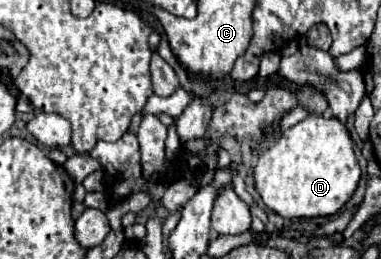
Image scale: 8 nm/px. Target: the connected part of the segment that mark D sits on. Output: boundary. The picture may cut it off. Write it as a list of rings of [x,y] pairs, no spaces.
[[[309,115],[305,121],[285,129],[279,141],[259,155],[255,165],[255,191],[261,195],[263,203],[283,219],[313,219],[335,215],[351,199],[359,177],[361,169],[347,127],[335,117],[325,119],[323,115]]]

